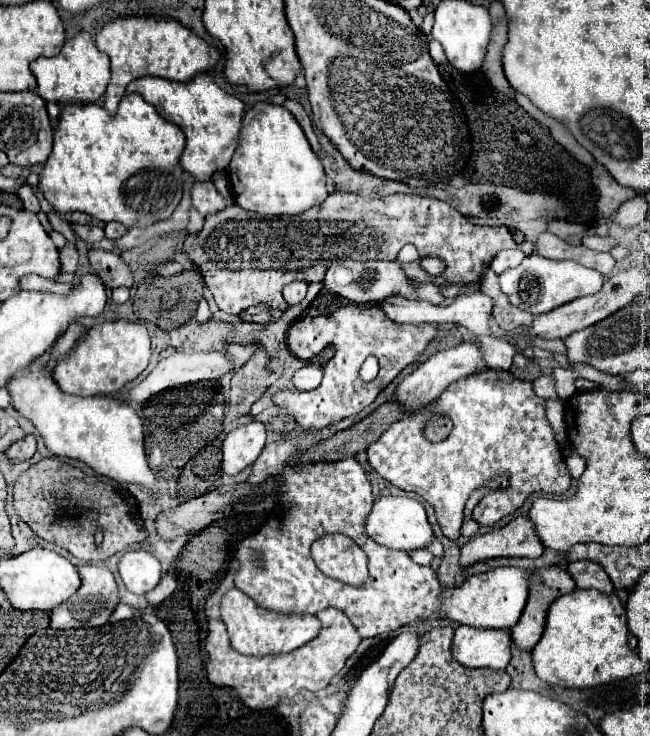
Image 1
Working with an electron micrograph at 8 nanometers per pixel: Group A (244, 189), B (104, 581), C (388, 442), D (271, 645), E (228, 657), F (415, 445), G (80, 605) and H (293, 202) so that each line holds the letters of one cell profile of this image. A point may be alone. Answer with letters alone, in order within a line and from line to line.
A H
B G
C F
D
E

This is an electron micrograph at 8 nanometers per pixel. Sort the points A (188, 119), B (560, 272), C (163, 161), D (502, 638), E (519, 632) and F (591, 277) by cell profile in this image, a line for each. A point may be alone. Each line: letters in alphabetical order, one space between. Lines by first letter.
A
B F
C
D
E

